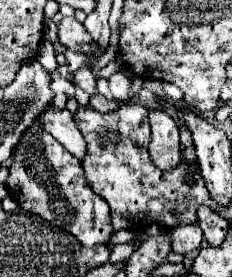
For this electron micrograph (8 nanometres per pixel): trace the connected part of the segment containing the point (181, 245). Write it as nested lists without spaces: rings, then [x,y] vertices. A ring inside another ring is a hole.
[[[189,224],[189,226],[173,228],[171,238],[173,238],[173,252],[189,254],[201,246],[203,234],[199,230],[199,224]]]

